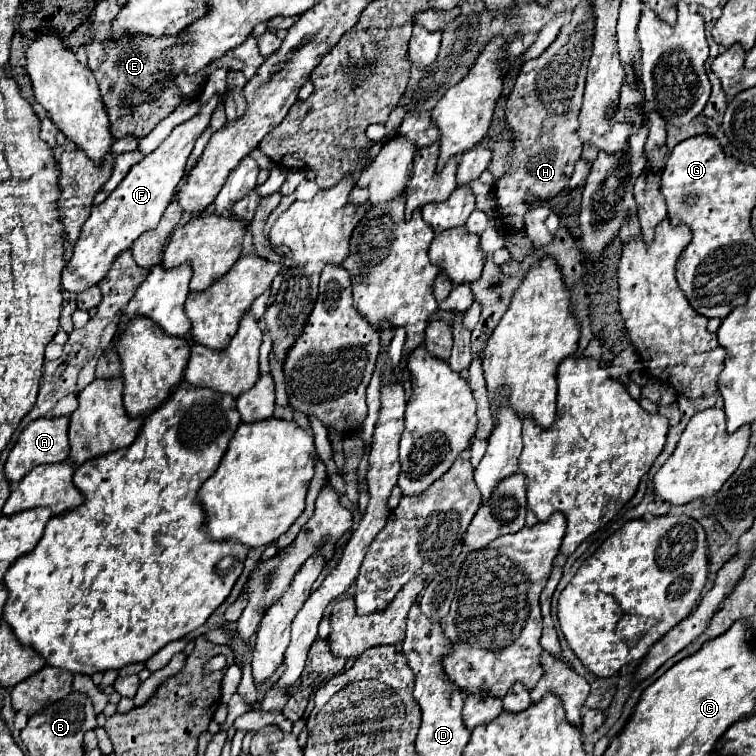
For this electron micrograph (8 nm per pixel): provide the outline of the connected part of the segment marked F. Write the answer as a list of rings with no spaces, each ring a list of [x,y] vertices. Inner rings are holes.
[[[227,92],[223,96],[215,94],[193,118],[173,128],[173,132],[139,164],[135,164],[119,188],[99,206],[93,206],[91,216],[81,228],[79,240],[73,244],[73,256],[63,270],[61,286],[67,292],[79,294],[91,286],[95,286],[111,268],[113,260],[117,258],[117,250],[129,250],[131,244],[147,230],[157,228],[165,208],[175,196],[175,190],[185,174],[187,160],[195,146],[195,140],[205,132],[213,112],[219,104],[225,104]]]

